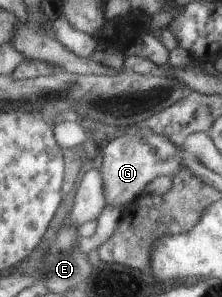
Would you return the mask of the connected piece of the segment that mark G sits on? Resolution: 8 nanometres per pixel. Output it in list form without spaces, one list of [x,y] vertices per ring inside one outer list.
[[[138,131],[135,135],[116,137],[108,142],[103,153],[99,171],[104,189],[105,206],[112,203],[119,206],[119,209],[143,194],[146,185],[156,177],[165,176],[171,179],[182,167],[181,159],[185,154],[182,149],[172,145],[166,136],[141,135]]]

